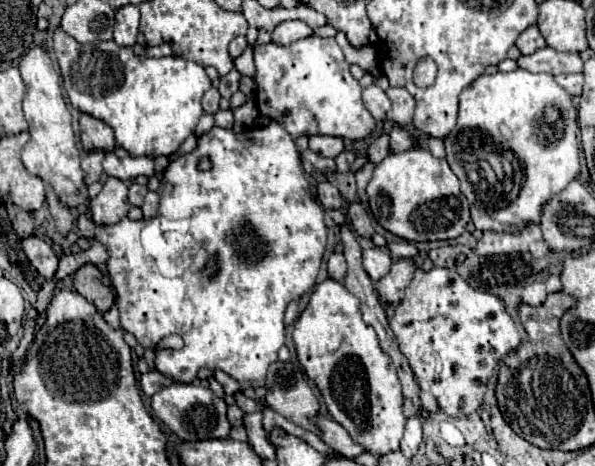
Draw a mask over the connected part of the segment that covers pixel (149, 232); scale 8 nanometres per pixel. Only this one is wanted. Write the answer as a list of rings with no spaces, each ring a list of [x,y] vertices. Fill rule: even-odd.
[[[270,122],[268,126],[264,128],[252,128],[250,132],[244,130],[242,134],[234,134],[232,130],[224,130],[224,128],[212,128],[210,132],[202,134],[198,138],[198,146],[176,158],[168,170],[164,172],[162,176],[162,184],[160,184],[160,210],[158,210],[158,218],[164,218],[164,222],[156,222],[156,218],[152,220],[144,220],[142,222],[142,230],[140,234],[134,234],[134,220],[130,220],[128,216],[122,218],[118,224],[110,224],[110,226],[104,226],[104,224],[96,224],[92,220],[92,214],[90,214],[90,208],[86,208],[80,216],[78,216],[78,230],[82,232],[82,236],[86,238],[92,238],[96,242],[102,242],[108,250],[108,262],[106,262],[106,270],[112,278],[112,284],[118,292],[118,310],[120,310],[120,322],[122,322],[122,328],[130,334],[134,334],[134,338],[144,346],[144,348],[152,348],[156,352],[156,370],[160,374],[166,374],[170,380],[174,382],[180,382],[180,384],[190,384],[194,378],[196,378],[196,372],[200,368],[210,368],[210,370],[222,370],[226,374],[230,374],[232,378],[236,378],[240,384],[252,384],[252,388],[258,388],[258,386],[264,386],[264,380],[266,380],[266,370],[268,366],[276,360],[276,354],[280,350],[280,346],[284,344],[284,310],[286,306],[304,296],[306,292],[312,290],[312,286],[316,284],[316,276],[318,276],[318,270],[320,270],[320,264],[322,264],[322,256],[324,256],[324,248],[326,248],[326,224],[324,224],[324,214],[322,214],[322,208],[320,204],[316,204],[316,200],[310,196],[308,192],[308,182],[304,178],[304,170],[302,170],[302,164],[300,164],[300,158],[298,158],[298,150],[294,146],[294,140],[290,138],[290,134],[286,134],[286,130],[282,126],[278,126],[278,122]],[[202,156],[208,156],[212,160],[212,168],[208,172],[202,172],[198,170],[198,160]],[[218,254],[220,258],[220,270],[218,274],[210,280],[202,268],[204,264],[210,260],[210,256]],[[172,334],[178,334],[182,336],[184,340],[184,348],[182,350],[172,350],[172,348],[158,348],[158,342],[166,336],[172,336]]]

